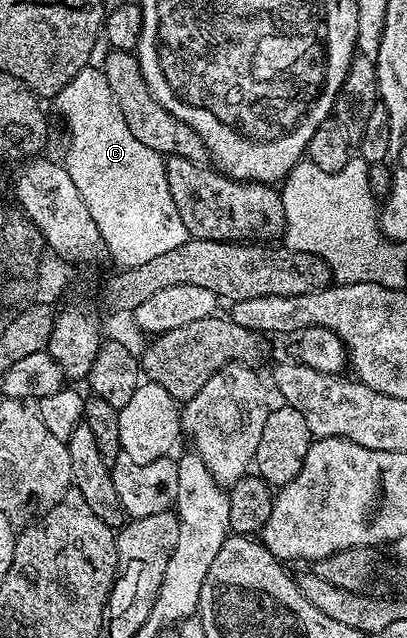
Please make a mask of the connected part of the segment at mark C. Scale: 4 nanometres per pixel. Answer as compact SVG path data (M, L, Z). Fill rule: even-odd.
M92 66L79 70L79 74L75 74L55 97L55 104L58 114L69 127L69 149L63 157L65 169L71 174L71 182L75 182L79 194L83 194L83 202L87 202L95 226L99 226L99 234L111 260L113 256L122 269L134 268L143 266L143 262L151 262L151 258L158 254L167 254L167 250L175 250L175 246L183 246L190 235L183 226L183 218L179 218L179 210L175 210L171 190L167 187L166 157L151 150L151 146L143 146L143 142L127 130L123 110L119 110L119 102L115 102L115 94L111 94L111 86L107 86L104 71Z

